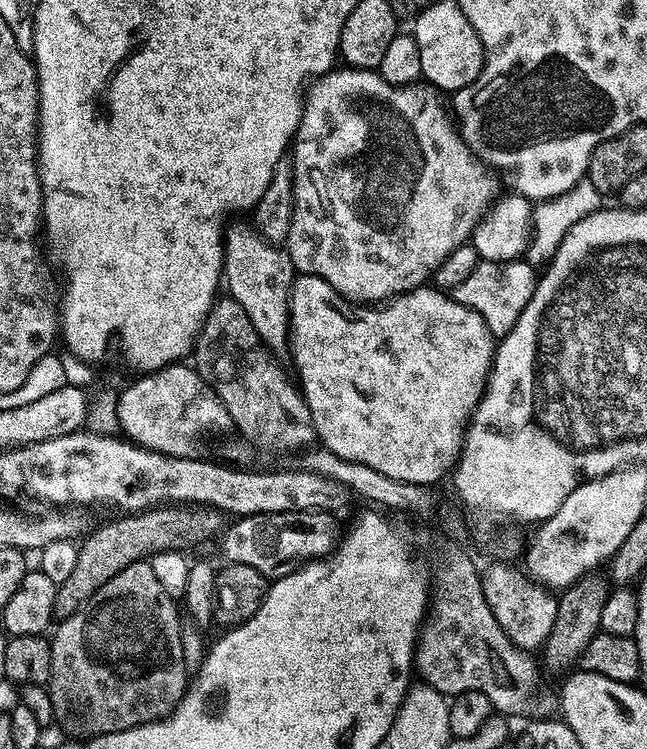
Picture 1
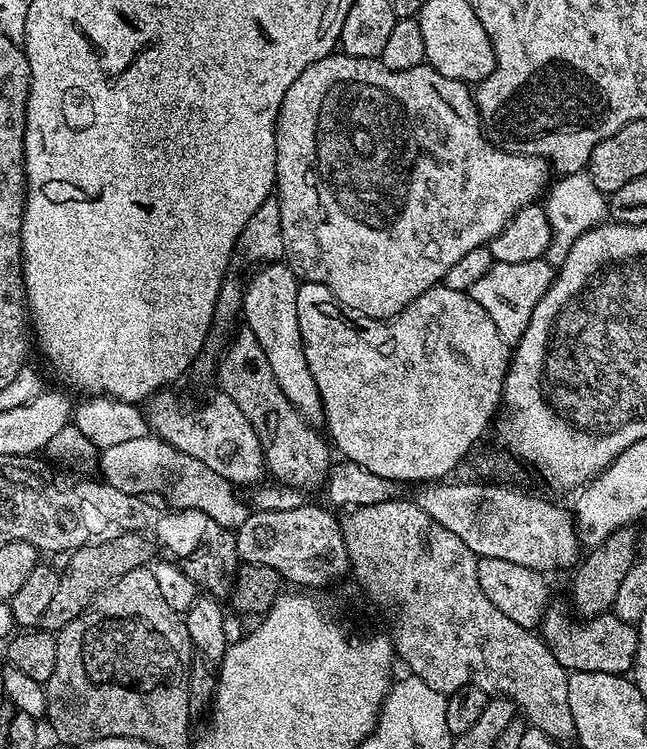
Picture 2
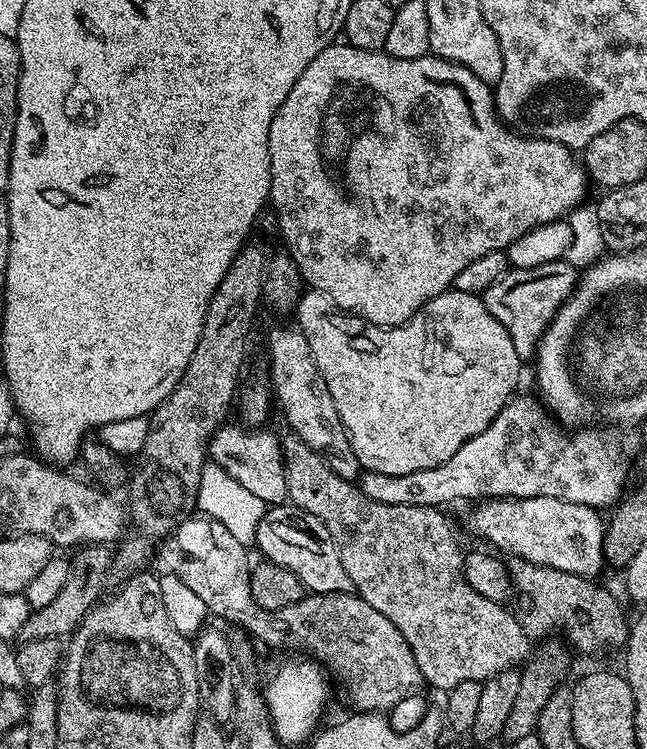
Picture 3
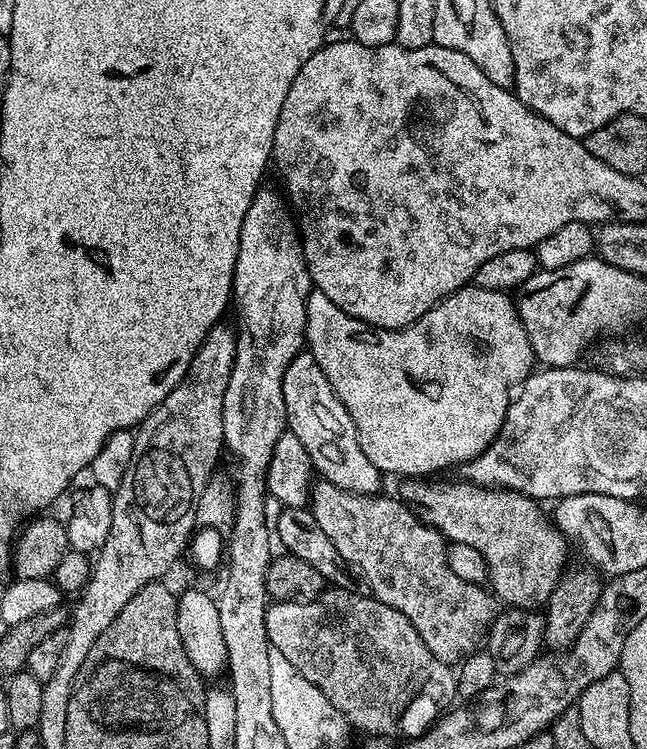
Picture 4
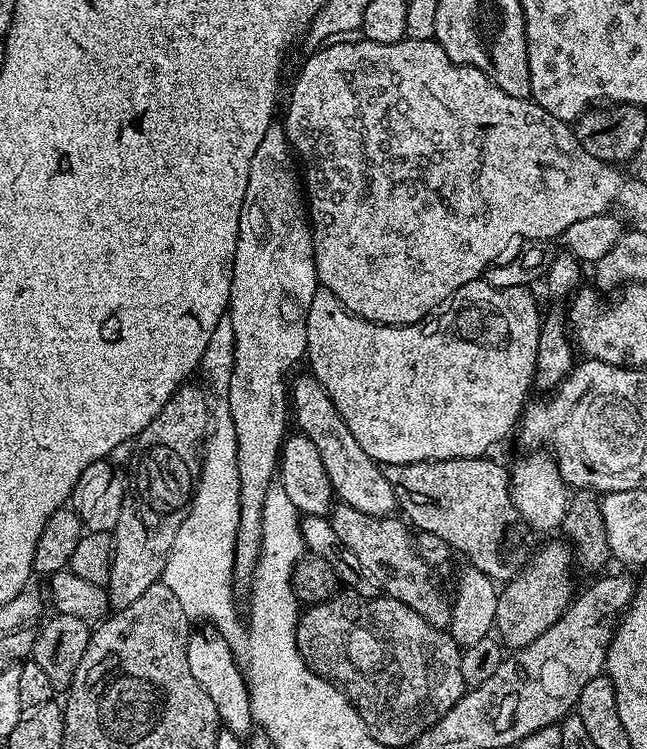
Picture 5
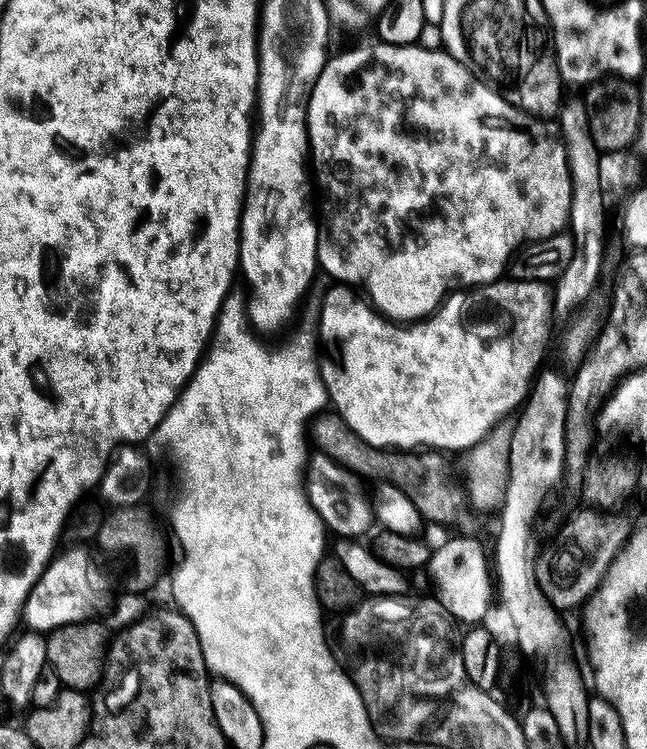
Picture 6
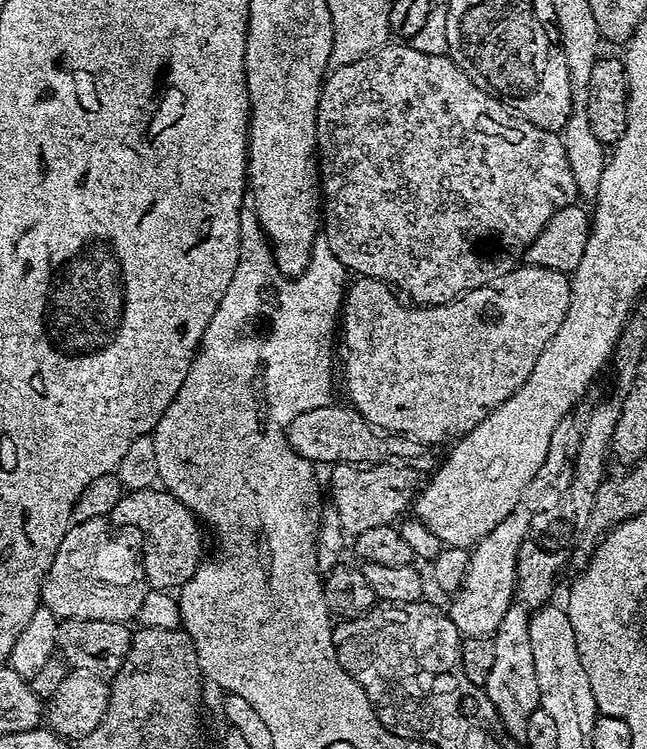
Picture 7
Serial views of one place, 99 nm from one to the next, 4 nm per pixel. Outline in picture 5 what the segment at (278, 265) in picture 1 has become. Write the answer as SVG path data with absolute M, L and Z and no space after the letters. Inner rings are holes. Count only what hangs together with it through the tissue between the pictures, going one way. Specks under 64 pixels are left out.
M311 374L300 376L290 388L290 404L294 409L294 424L303 435L314 442L320 452L322 466L326 466L326 474L335 499L341 504L350 506L362 514L371 516L390 516L397 511L398 505L394 494L394 485L386 482L383 467L358 446L358 438L350 434L350 426L338 414L334 402L328 397L328 392Z

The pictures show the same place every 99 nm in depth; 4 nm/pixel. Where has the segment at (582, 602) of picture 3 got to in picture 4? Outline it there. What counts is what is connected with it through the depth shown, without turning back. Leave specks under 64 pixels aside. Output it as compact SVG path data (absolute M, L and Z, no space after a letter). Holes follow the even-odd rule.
M405 479L398 492L399 499L423 524L441 532L445 541L474 546L474 550L486 558L487 583L492 584L491 591L501 605L509 604L519 610L536 610L547 605L569 563L569 545L550 523L549 517L547 520L540 513L541 505L532 497L508 488L483 488L480 484L467 482L428 483L432 482Z

